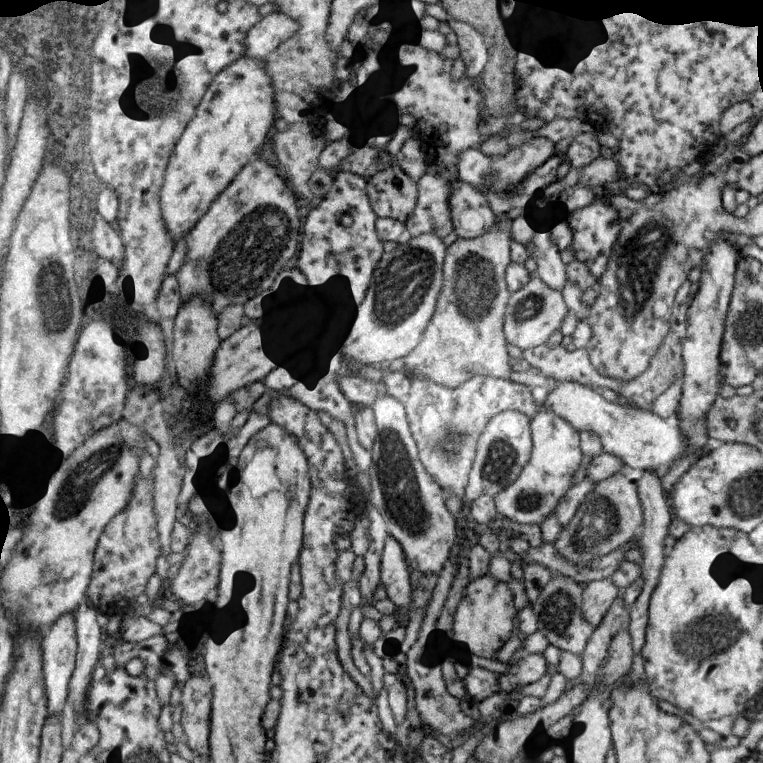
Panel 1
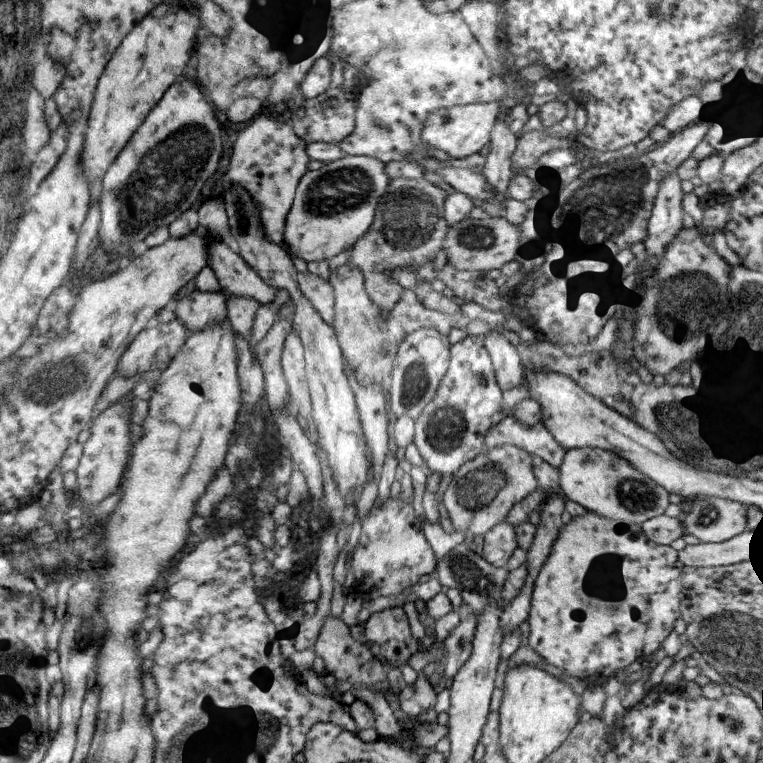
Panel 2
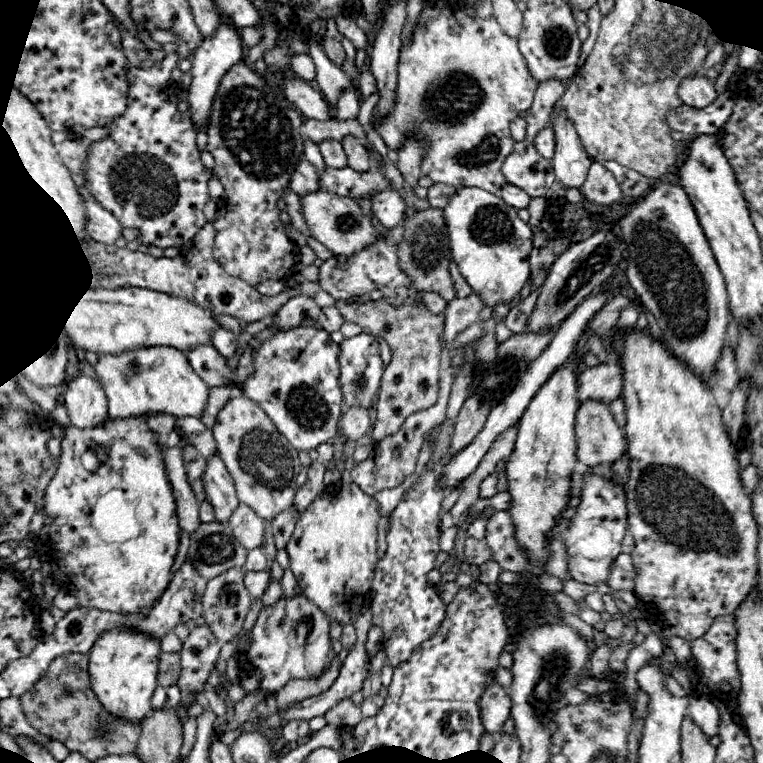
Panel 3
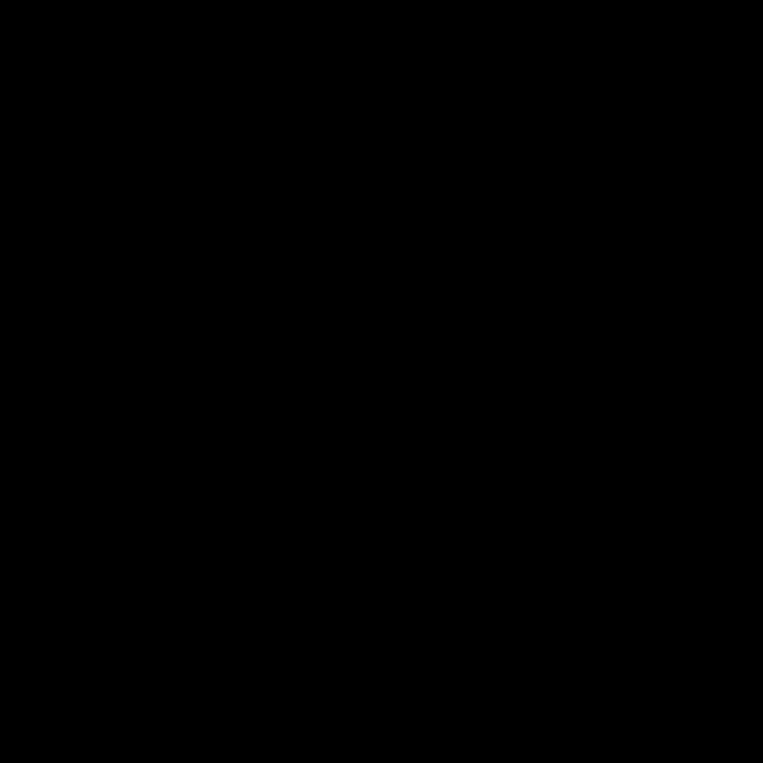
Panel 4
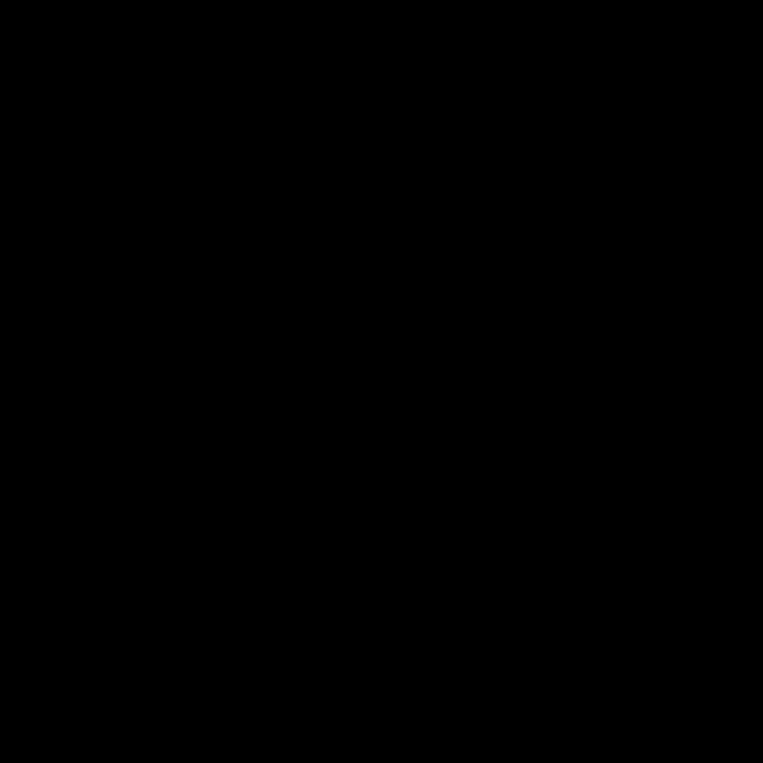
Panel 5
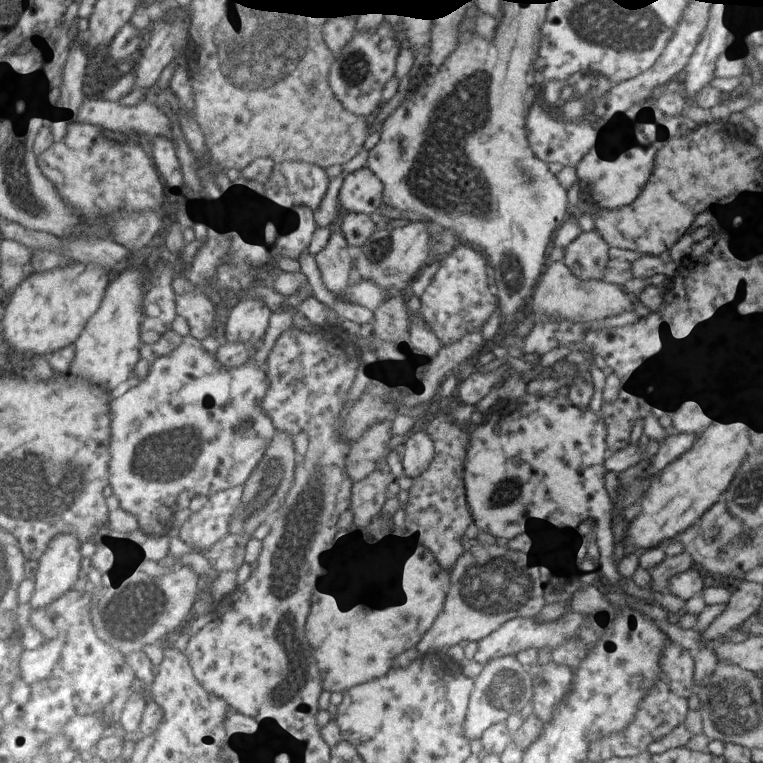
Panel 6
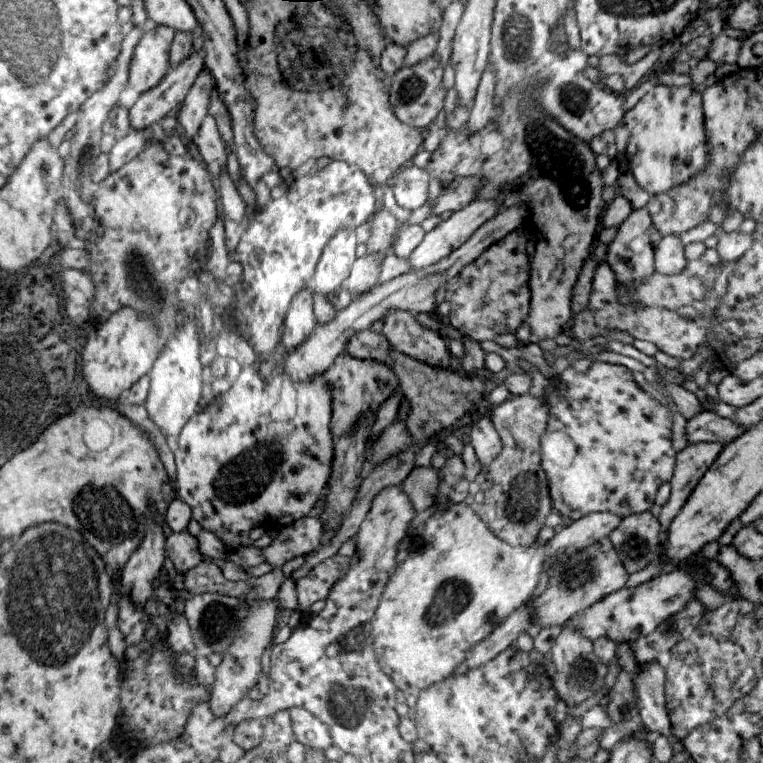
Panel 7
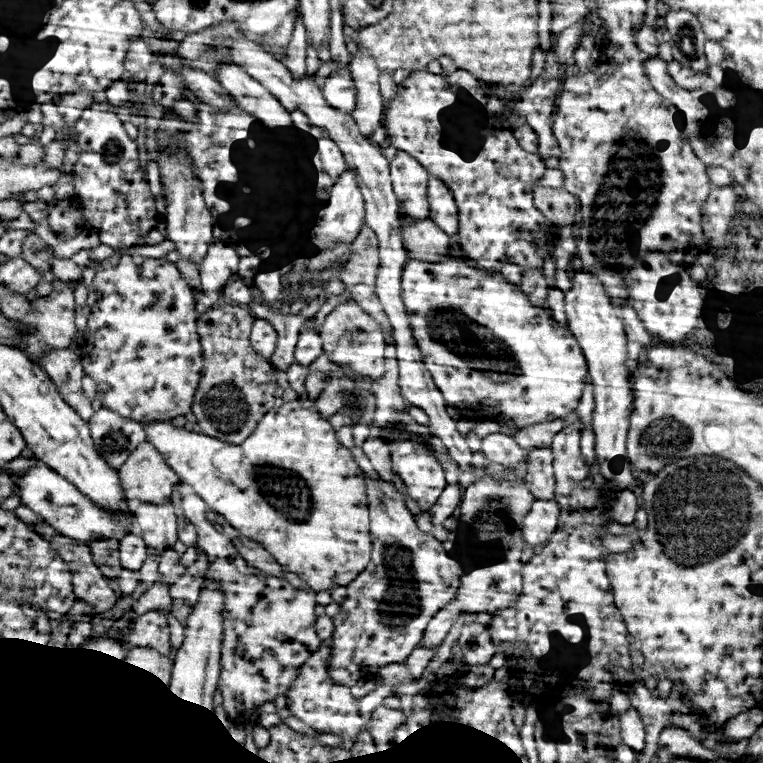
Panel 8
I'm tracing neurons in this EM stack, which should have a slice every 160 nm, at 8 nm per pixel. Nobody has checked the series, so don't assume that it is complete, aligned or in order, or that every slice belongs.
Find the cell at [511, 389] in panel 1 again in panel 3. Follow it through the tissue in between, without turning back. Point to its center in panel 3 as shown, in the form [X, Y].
[459, 314]

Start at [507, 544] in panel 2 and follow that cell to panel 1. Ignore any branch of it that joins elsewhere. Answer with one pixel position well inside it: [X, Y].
[600, 595]

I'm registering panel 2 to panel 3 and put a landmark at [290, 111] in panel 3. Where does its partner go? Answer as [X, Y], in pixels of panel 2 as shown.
[585, 172]

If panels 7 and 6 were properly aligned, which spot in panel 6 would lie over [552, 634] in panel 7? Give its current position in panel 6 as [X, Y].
[475, 643]

